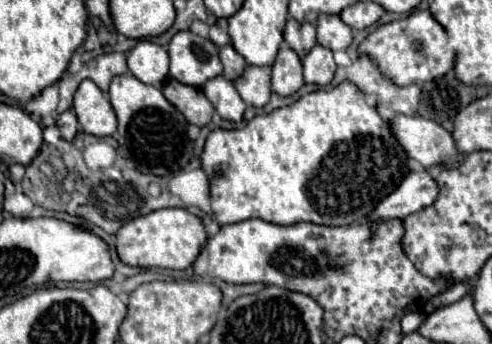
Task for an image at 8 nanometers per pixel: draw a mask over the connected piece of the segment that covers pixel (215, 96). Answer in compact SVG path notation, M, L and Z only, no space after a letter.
M222 75L216 79L210 79L204 87L202 87L204 95L208 97L208 101L214 105L214 109L220 113L222 119L234 121L234 123L242 123L242 115L246 111L246 103L240 99L236 87L232 81L224 79Z

